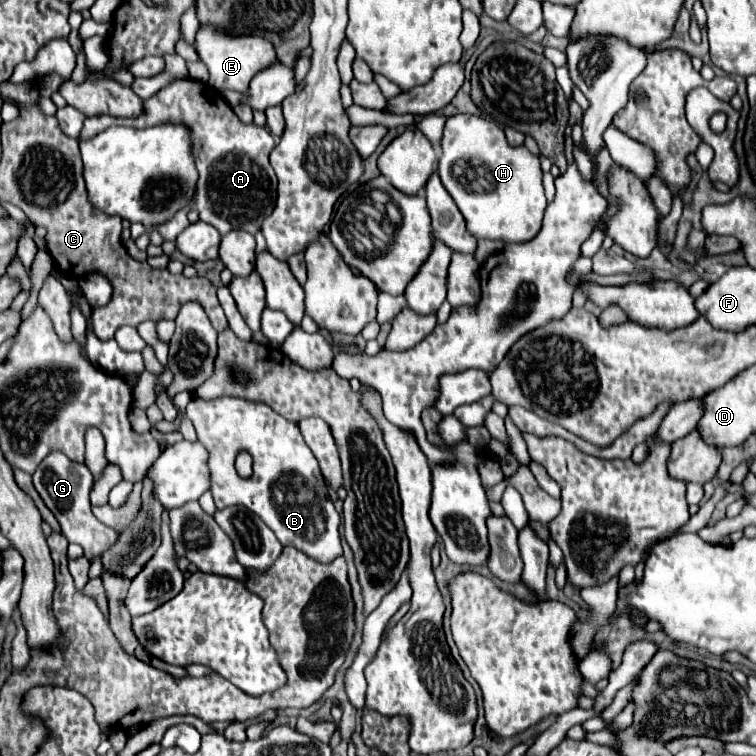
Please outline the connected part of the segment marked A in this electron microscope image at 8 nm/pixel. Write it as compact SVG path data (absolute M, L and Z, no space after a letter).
M192 78L176 80L170 88L164 88L146 100L142 116L134 120L118 120L114 116L94 116L94 120L86 118L78 140L90 140L110 126L150 128L160 124L184 124L192 134L192 156L198 168L194 204L200 220L214 224L220 234L228 234L232 230L256 234L264 218L268 218L276 206L278 178L268 162L274 138L266 128L244 124L224 96L208 84Z

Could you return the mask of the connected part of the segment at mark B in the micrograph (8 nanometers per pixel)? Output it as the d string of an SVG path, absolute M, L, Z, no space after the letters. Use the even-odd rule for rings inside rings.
M228 396L216 398L216 400L194 398L188 404L186 414L196 426L198 440L208 450L210 490L212 490L216 508L226 508L232 504L250 508L254 514L258 514L264 520L264 524L276 534L276 538L284 546L296 546L318 564L330 564L334 558L342 556L342 544L340 544L340 534L338 534L340 514L336 512L332 500L326 494L328 490L324 484L324 476L318 468L318 460L306 446L300 426L296 422L286 420L284 416L280 416L266 404L254 404L248 400L238 400L238 398L228 398ZM240 450L250 452L250 456L254 458L254 474L248 480L240 478L234 468L234 458Z

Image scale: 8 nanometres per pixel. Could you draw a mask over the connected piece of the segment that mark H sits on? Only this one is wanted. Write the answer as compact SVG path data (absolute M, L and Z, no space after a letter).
M472 114L448 118L438 174L476 238L526 242L538 234L546 208L540 160L526 146L510 146L496 120Z

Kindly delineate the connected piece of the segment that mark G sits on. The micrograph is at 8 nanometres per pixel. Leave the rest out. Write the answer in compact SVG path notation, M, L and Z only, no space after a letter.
M52 450L50 456L46 456L34 472L34 488L38 490L44 504L52 510L52 514L60 522L62 534L68 538L68 542L80 544L84 548L84 556L90 562L94 558L102 558L104 552L118 542L118 532L104 526L90 510L88 494L92 490L92 482L94 482L94 476L88 470L88 466L82 462L70 460L60 450Z

